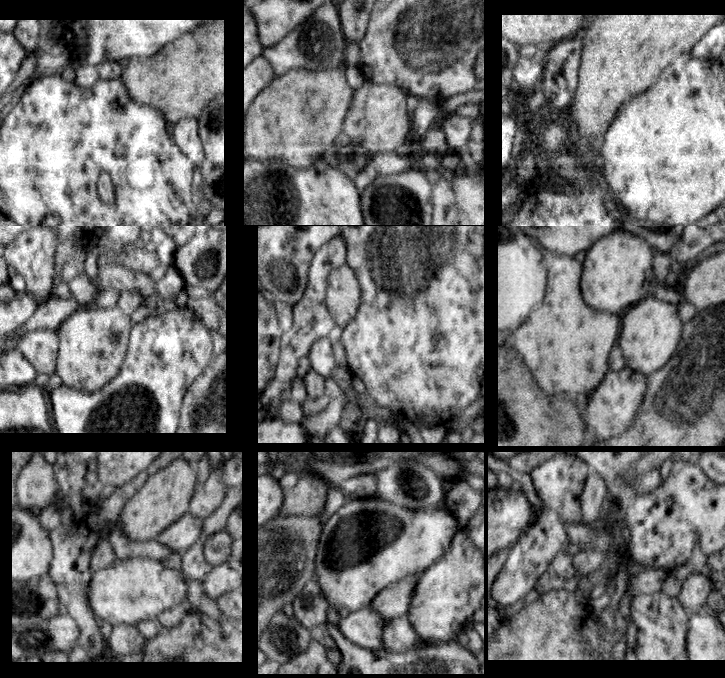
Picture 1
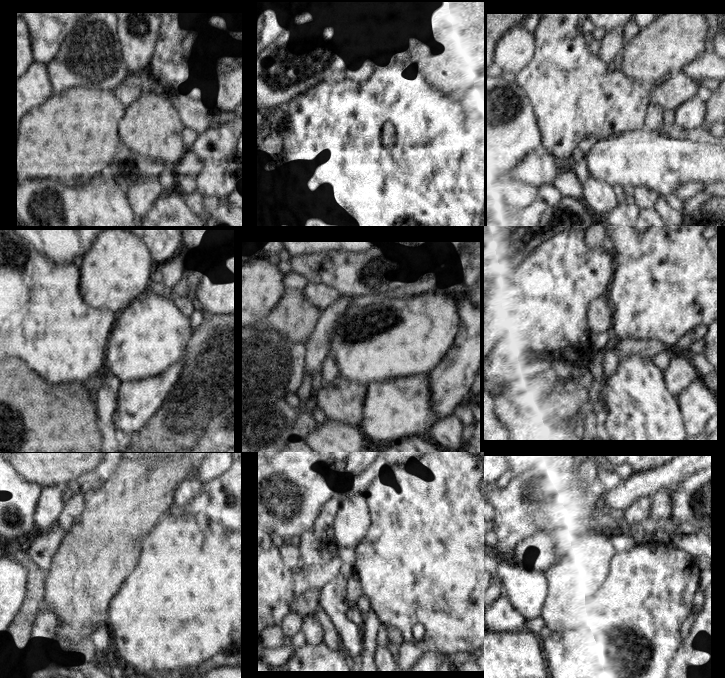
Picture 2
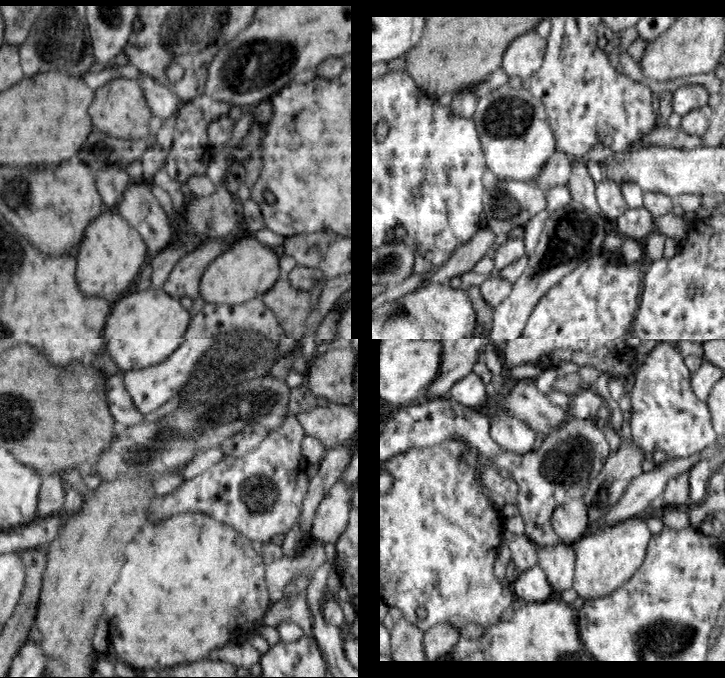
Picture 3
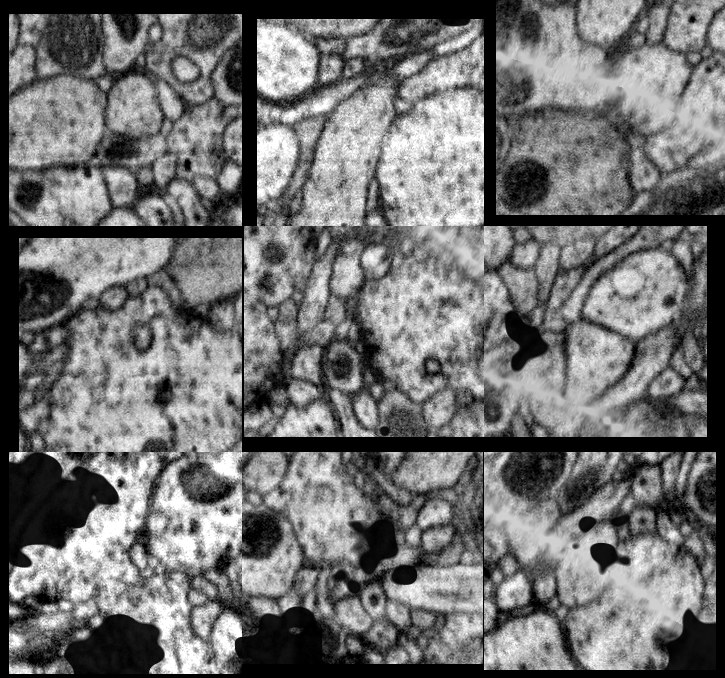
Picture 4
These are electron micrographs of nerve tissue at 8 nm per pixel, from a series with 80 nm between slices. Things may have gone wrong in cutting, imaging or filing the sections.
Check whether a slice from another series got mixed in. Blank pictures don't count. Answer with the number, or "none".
none

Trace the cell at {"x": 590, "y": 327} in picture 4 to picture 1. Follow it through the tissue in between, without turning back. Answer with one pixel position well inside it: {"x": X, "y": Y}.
{"x": 449, "y": 594}

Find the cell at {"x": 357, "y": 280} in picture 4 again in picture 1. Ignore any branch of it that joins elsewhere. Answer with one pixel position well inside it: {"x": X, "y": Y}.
{"x": 343, "y": 297}

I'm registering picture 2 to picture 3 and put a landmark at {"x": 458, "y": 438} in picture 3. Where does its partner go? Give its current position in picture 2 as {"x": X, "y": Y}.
{"x": 459, "y": 454}

